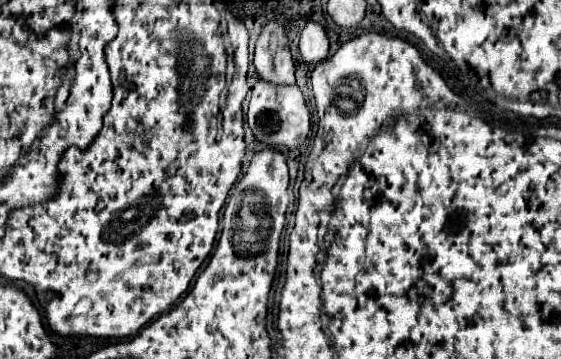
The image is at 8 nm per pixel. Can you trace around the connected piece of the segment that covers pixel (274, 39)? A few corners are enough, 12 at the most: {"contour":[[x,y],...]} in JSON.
{"contour":[[282,24],[264,26],[254,66],[274,86],[294,86]]}

